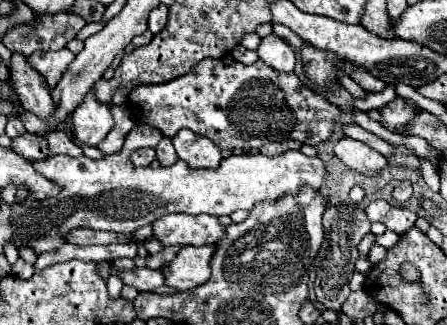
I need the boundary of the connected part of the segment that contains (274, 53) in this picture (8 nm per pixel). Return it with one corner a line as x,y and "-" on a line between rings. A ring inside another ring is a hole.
269,34
269,36
263,38
263,42
259,44
257,54
273,70
293,72
293,68
295,68
295,52
293,52
293,48
275,34

